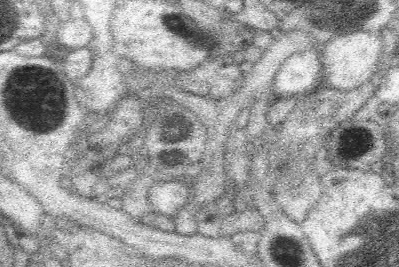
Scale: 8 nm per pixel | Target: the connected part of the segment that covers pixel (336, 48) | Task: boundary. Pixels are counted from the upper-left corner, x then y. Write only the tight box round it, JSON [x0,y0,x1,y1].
[321,33,381,91]

